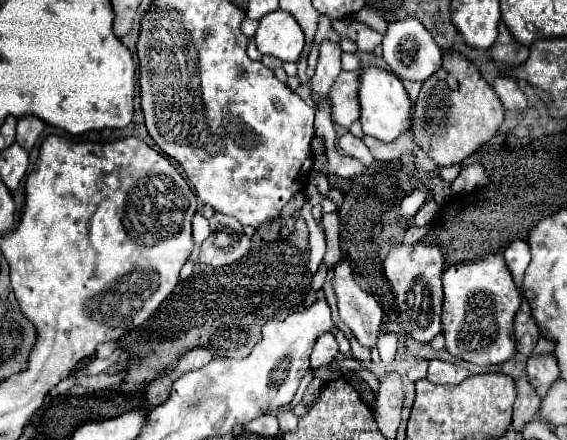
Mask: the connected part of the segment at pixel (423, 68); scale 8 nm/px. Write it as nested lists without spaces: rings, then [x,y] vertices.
[[[414,16],[388,22],[386,34],[382,36],[382,48],[384,48],[384,60],[392,66],[392,70],[402,80],[418,80],[418,82],[424,82],[442,64],[442,50],[440,50],[440,46],[434,42],[432,34]]]

